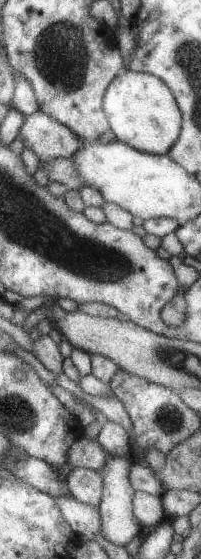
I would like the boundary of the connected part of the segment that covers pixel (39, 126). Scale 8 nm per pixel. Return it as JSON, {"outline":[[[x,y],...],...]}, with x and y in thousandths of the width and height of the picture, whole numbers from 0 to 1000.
{"outline":[[[209,195],[134,208],[90,245],[209,290],[289,281],[348,283],[408,259],[408,250],[343,227],[284,218]]]}

